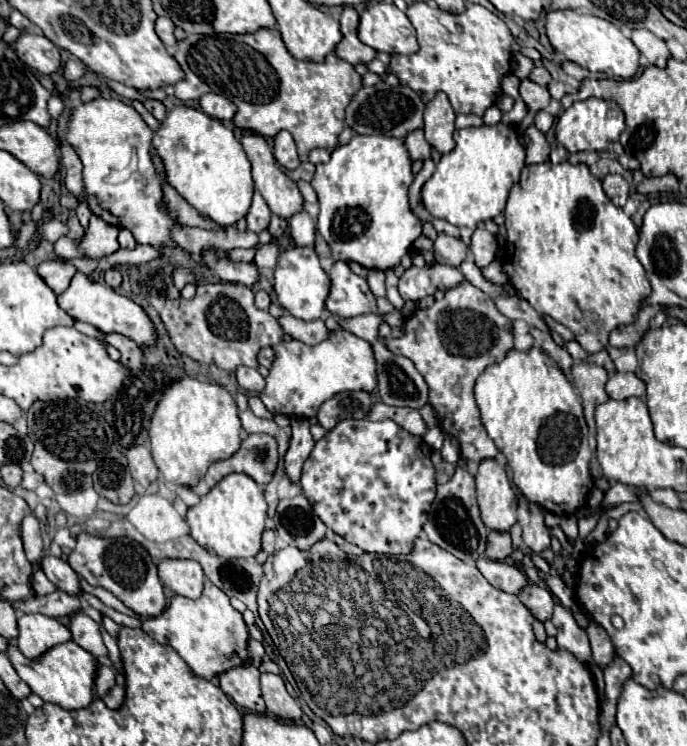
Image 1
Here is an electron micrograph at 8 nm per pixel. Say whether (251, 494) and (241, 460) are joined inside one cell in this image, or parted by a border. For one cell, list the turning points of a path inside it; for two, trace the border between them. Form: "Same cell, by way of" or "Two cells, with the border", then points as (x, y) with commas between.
Two cells, with the border (198, 499), (207, 494), (227, 474), (232, 474), (233, 472), (245, 473), (247, 476), (251, 476), (263, 488)

